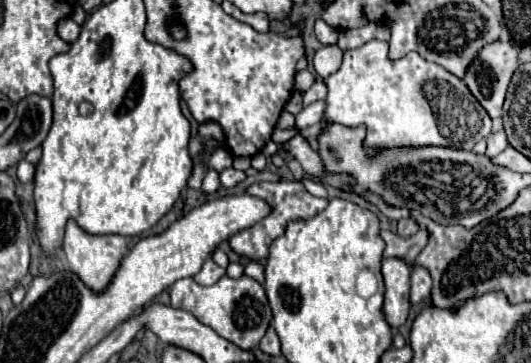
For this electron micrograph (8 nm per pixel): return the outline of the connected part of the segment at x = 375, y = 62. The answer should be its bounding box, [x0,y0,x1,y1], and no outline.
[325,39,491,149]

